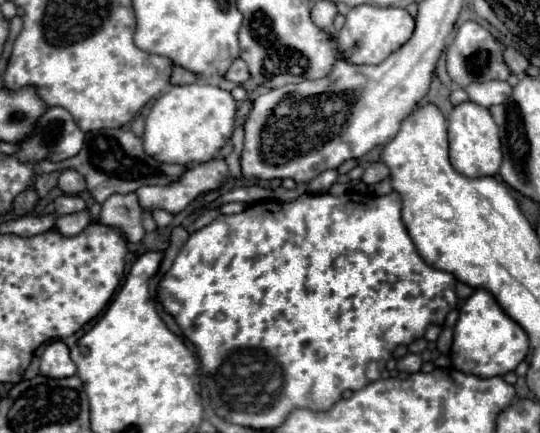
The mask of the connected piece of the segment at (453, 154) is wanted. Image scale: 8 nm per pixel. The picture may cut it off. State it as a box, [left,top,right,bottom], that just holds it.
[448,102,502,176]

